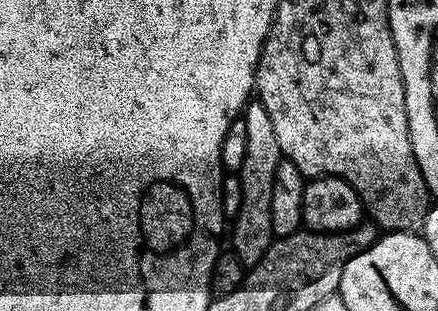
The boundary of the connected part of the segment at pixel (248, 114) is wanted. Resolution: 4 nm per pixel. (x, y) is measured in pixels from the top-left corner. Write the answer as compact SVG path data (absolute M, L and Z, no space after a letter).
M260 100L250 101L243 111L243 117L247 126L247 156L243 156L239 171L243 200L239 212L232 219L231 250L245 267L252 268L259 264L259 260L263 260L267 248L275 241L271 228L271 188L275 185L275 168L279 168L283 155L279 140L275 137L271 116L267 116L267 108L263 108Z

